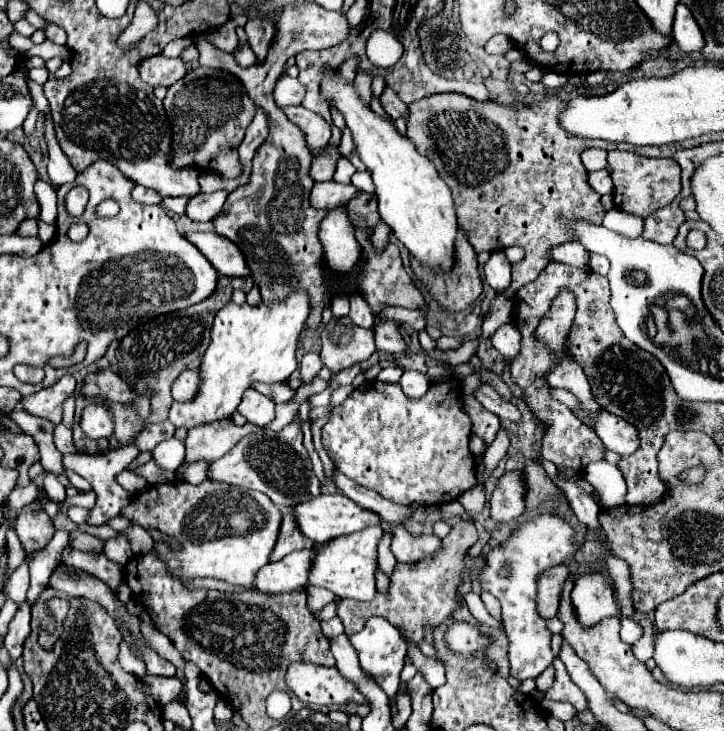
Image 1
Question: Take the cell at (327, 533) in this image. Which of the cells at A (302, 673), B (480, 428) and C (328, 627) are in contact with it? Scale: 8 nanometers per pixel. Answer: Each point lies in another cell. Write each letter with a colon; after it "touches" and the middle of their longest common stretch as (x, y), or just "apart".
A: apart
B: apart
C: apart

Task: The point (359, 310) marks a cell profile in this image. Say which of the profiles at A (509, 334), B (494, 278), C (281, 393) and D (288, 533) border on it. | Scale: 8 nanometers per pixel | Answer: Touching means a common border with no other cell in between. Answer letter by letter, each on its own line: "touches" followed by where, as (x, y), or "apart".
A: apart
B: apart
C: apart
D: apart

